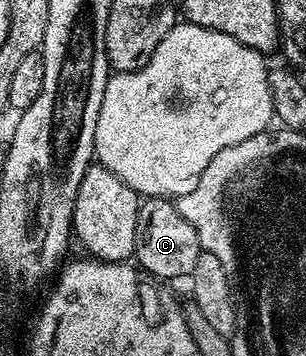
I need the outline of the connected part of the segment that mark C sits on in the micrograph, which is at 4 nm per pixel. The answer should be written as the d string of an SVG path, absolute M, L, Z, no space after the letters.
M167 197L147 198L140 206L140 226L136 232L135 260L145 274L153 278L184 277L194 271L198 263L198 255L202 252L200 240L190 223L182 219L175 204Z

